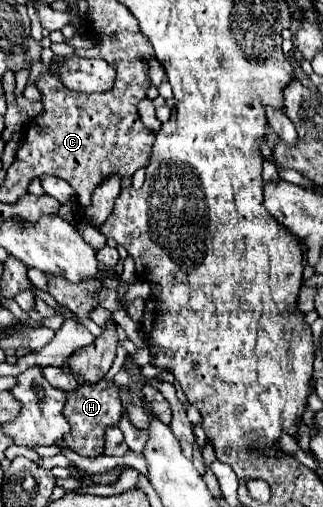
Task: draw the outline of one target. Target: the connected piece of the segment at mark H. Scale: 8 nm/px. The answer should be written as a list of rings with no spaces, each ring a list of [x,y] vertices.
[[[101,379],[95,385],[79,383],[79,387],[71,393],[65,393],[65,407],[63,415],[71,425],[69,437],[65,437],[65,443],[83,457],[99,457],[105,451],[105,431],[109,427],[115,427],[121,419],[121,399],[119,399],[119,387],[113,381]]]

